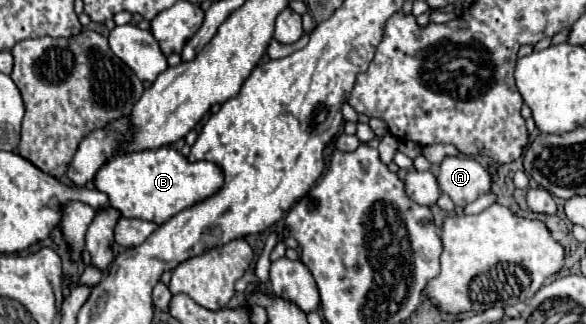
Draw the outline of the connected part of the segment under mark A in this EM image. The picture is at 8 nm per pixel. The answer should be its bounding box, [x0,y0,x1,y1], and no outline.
[436,157,492,207]

